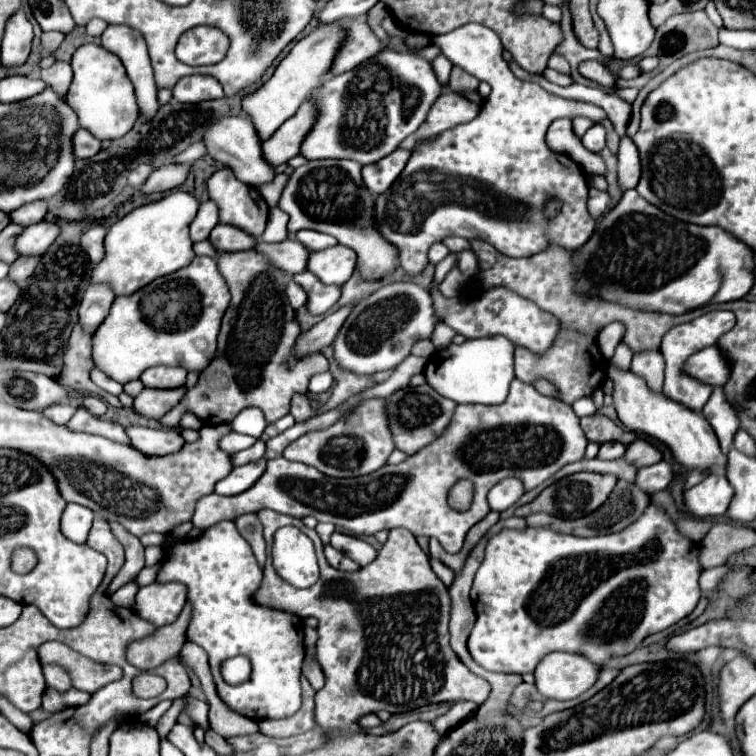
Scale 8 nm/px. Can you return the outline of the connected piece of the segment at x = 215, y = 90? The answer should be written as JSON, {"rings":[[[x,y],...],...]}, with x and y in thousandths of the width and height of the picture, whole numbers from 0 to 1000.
{"rings":[[[250,99],[239,102],[229,115],[229,131],[239,136],[263,136],[276,131],[292,131],[295,118],[287,104],[276,99]]]}

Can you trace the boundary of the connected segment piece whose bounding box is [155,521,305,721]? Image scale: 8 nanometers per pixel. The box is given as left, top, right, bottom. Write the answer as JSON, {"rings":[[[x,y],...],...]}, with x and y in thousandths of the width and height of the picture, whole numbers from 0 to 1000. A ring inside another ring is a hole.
{"rings":[[[292,689],[271,700],[261,713],[253,716],[234,716],[221,724],[218,739],[210,747],[208,755],[208,771],[242,771],[247,776],[247,795],[253,798],[253,821],[245,835],[247,848],[261,851],[269,856],[276,866],[279,890],[287,906],[290,922],[316,946],[329,948],[335,954],[348,951],[374,951],[385,948],[398,935],[398,880],[403,872],[403,853],[401,853],[401,821],[396,813],[348,803],[335,795],[335,787],[345,776],[348,755],[343,753],[337,734],[329,724],[329,718],[316,708],[311,694],[306,689]],[[311,866],[324,866],[332,874],[332,896],[324,903],[303,906],[292,896],[292,877],[298,872],[306,872]]]}

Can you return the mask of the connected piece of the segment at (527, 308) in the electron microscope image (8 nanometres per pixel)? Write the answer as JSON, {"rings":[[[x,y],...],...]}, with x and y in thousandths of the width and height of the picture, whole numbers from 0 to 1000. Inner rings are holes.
{"rings":[[[573,372],[569,386],[578,419],[618,448],[644,446],[644,443],[665,443],[689,459],[700,459],[702,464],[716,467],[716,464],[726,462],[726,456],[731,454],[731,448],[739,438],[739,427],[731,417],[716,411],[708,401],[679,390],[676,385],[668,385],[665,380],[647,382],[628,394],[589,396]]]}

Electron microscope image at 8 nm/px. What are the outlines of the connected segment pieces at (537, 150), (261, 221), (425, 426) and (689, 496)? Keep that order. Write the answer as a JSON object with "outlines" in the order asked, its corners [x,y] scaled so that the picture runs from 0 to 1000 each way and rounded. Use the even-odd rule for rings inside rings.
{"outlines":[[[[620,30],[597,44],[573,49],[573,60],[578,60],[599,86],[618,91],[623,99],[636,99],[639,107],[655,115],[649,118],[649,126],[639,131],[636,147],[626,160],[586,173],[578,181],[554,187],[549,192],[552,197],[544,202],[538,221],[530,229],[530,237],[525,234],[525,239],[499,261],[501,306],[504,311],[509,311],[509,316],[528,327],[530,353],[536,356],[536,361],[544,366],[554,364],[567,348],[567,327],[589,313],[612,313],[620,319],[636,316],[671,340],[702,340],[729,324],[739,324],[745,329],[763,329],[774,324],[787,303],[787,292],[776,279],[779,245],[774,226],[763,221],[763,216],[753,205],[726,200],[721,176],[734,157],[776,155],[784,163],[795,163],[803,149],[784,136],[745,131],[724,123],[710,110],[684,104],[663,75],[665,60],[660,49],[647,36]],[[731,263],[742,269],[742,276],[734,287],[724,287],[721,276]]],[[[290,224],[274,239],[276,263],[290,274],[290,292],[343,316],[353,295],[353,269],[343,253],[319,242],[303,224]]],[[[565,507],[554,509],[554,512],[536,512],[536,515],[522,517],[512,528],[512,538],[509,538],[522,591],[538,602],[552,599],[557,591],[570,586],[583,573],[583,567],[591,565],[602,538],[604,538],[604,533],[578,522],[578,517],[573,517]]],[[[951,626],[935,628],[927,639],[903,652],[909,676],[925,687],[956,681],[967,665],[967,657],[970,644],[959,634],[959,628]]]]}

